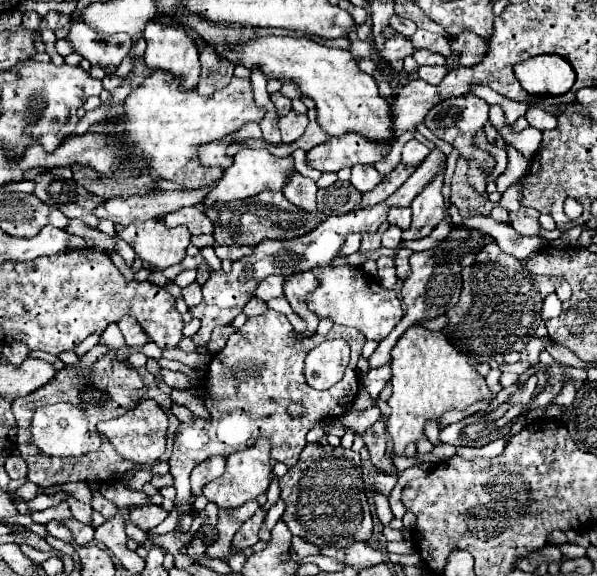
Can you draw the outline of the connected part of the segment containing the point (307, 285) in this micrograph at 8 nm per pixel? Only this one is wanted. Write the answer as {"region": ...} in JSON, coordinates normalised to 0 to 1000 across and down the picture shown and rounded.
{"region":[[[508,470],[508,474],[497,474],[497,477],[484,477],[477,481],[477,495],[474,495],[474,505],[477,505],[477,516],[484,523],[484,530],[491,533],[491,540],[511,554],[518,575],[501,582],[501,585],[514,585],[514,582],[524,582],[531,564],[534,564],[534,554],[514,540],[511,533],[511,516],[531,498],[531,484],[521,470]]]}

